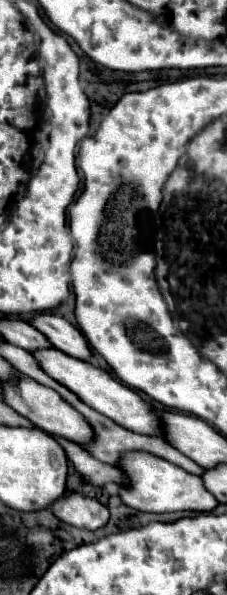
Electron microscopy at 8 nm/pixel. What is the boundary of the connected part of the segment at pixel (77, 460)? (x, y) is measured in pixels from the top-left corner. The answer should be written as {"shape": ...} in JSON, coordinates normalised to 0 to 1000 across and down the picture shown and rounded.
{"shape":[[[256,736],[256,743],[273,746],[273,753],[291,756],[300,770],[326,776],[326,787],[405,813],[423,817],[467,817],[467,813],[529,813],[546,810],[537,793],[493,783],[493,780],[432,780],[432,773],[396,773],[396,766],[379,766],[379,760],[361,760],[361,753],[344,753],[335,743],[308,743],[291,736]]]}

